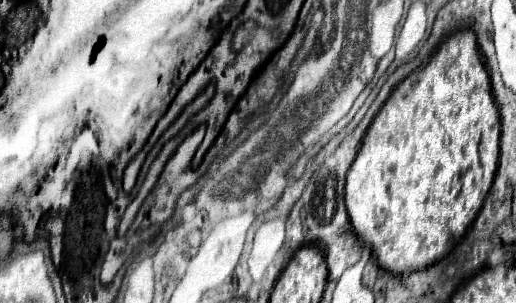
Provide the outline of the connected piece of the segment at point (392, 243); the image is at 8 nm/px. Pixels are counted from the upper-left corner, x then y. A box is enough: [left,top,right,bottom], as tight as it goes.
[346,30,500,274]

